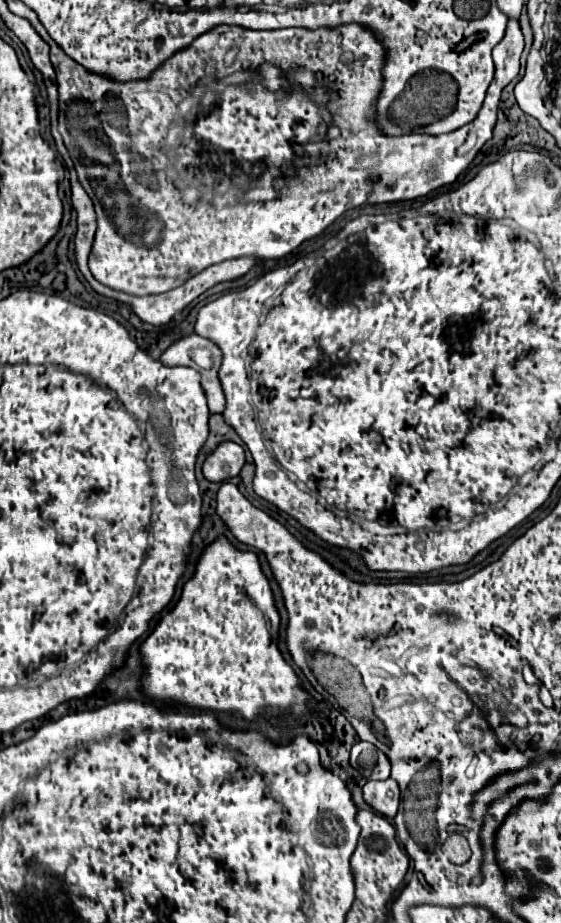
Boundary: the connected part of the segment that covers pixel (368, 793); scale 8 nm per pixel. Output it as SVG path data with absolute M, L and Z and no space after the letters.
M388 778L388 780L368 780L364 786L364 800L382 816L394 818L398 812L398 802L400 802L400 790L398 784Z

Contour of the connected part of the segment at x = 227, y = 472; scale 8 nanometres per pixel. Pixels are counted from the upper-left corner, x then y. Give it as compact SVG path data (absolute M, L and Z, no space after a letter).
M222 442L212 452L212 456L208 456L208 460L202 466L202 472L206 480L220 484L230 478L236 478L244 464L246 464L244 450L234 442Z

